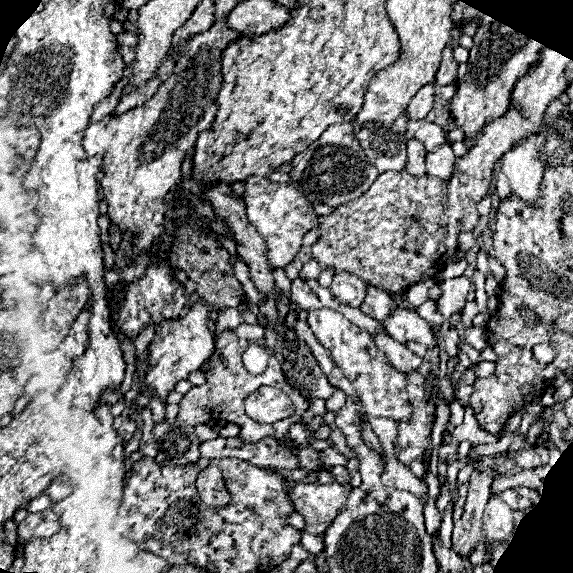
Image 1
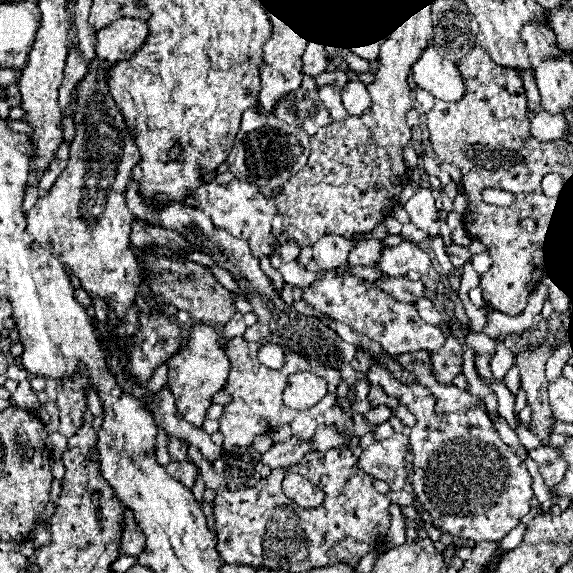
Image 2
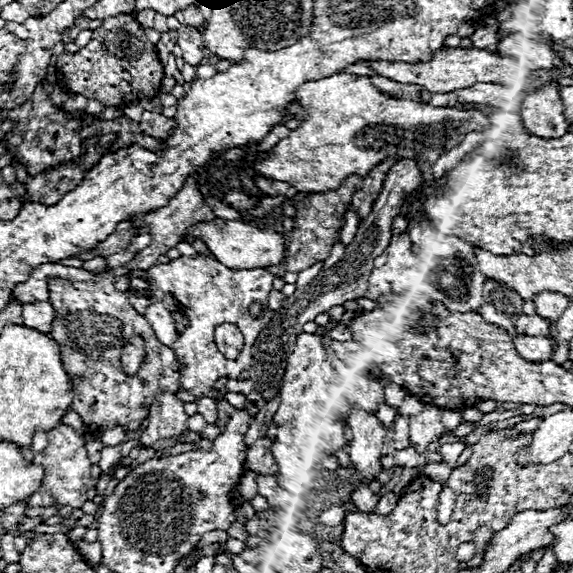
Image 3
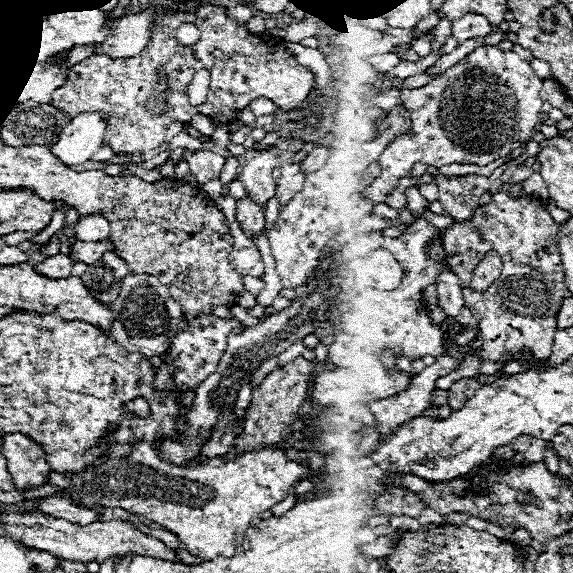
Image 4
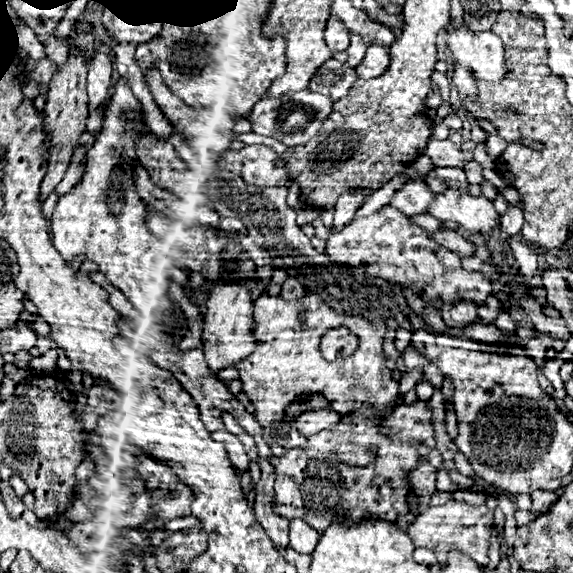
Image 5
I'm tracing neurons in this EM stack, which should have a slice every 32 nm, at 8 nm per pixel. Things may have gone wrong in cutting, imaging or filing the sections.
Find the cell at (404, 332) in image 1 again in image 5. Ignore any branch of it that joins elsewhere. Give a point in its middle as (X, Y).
(472, 213)

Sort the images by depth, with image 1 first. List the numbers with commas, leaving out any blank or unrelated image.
1, 2, 4, 3, 5

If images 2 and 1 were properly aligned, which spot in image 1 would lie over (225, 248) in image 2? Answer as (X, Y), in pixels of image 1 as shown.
(249, 240)

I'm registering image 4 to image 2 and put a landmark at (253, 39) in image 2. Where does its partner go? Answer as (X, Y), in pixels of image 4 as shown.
(31, 325)

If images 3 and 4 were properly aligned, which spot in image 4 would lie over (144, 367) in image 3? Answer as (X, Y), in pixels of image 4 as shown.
(479, 252)

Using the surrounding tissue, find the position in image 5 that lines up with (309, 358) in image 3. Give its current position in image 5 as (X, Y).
(354, 242)

